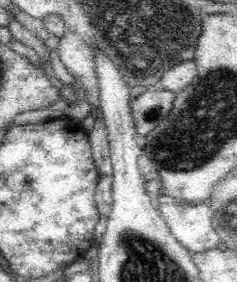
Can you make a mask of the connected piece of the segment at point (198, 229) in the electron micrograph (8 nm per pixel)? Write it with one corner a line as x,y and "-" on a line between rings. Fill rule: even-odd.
159,194
153,200
159,214
166,220
171,234
193,254
217,247
220,237
212,223
210,204
186,204
184,198

